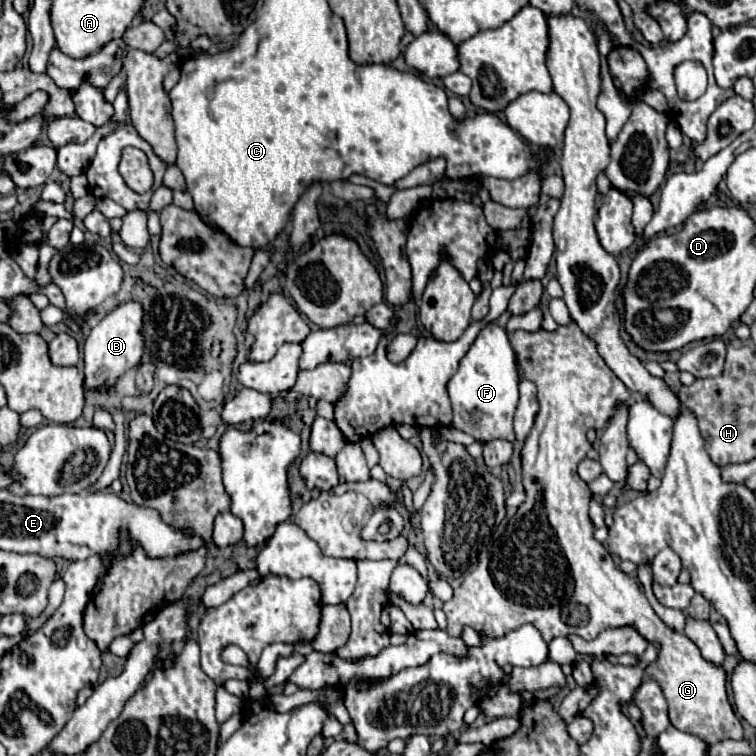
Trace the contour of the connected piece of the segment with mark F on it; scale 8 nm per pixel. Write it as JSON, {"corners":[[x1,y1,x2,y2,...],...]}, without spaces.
{"corners":[[489,323,473,341,459,363,457,373,447,383,447,393,453,407,451,425,473,435,477,441,507,439,515,441,513,415,519,403,519,377,515,365,515,351,509,343,507,331,497,323]]}

